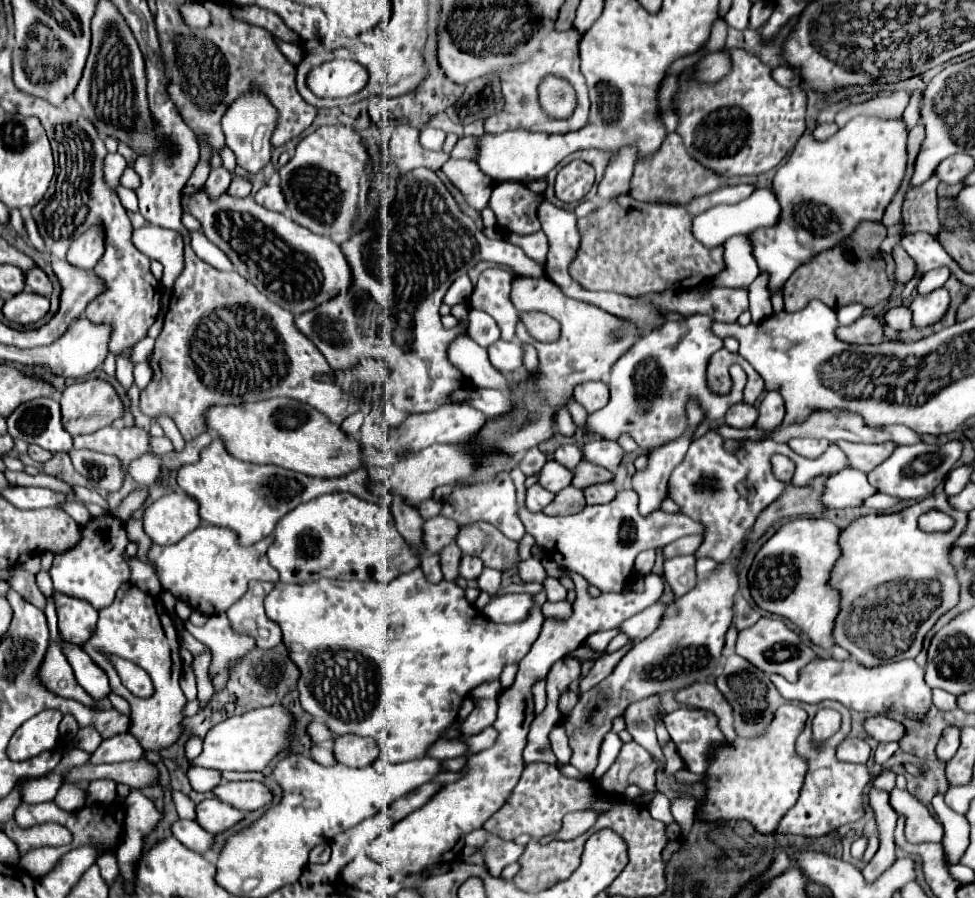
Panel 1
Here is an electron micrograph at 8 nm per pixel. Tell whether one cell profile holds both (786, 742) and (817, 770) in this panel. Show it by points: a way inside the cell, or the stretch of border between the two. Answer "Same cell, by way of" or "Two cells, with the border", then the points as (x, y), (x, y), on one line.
Two cells, with the border (778, 836), (778, 827), (782, 817), (798, 802), (808, 768), (807, 760), (797, 753), (797, 740), (803, 732), (807, 721), (807, 713), (802, 705)

